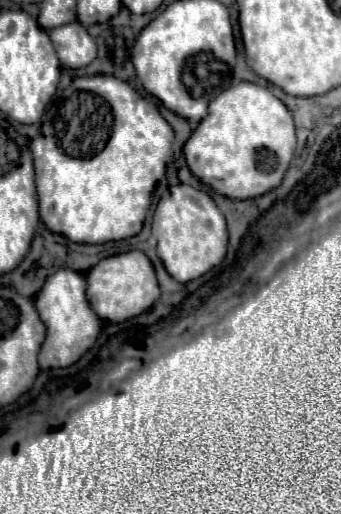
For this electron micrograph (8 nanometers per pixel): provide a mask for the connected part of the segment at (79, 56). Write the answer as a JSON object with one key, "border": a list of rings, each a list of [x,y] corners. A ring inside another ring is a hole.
{"border":[[[80,22],[58,26],[48,34],[64,68],[84,68],[96,58],[96,42]]]}

